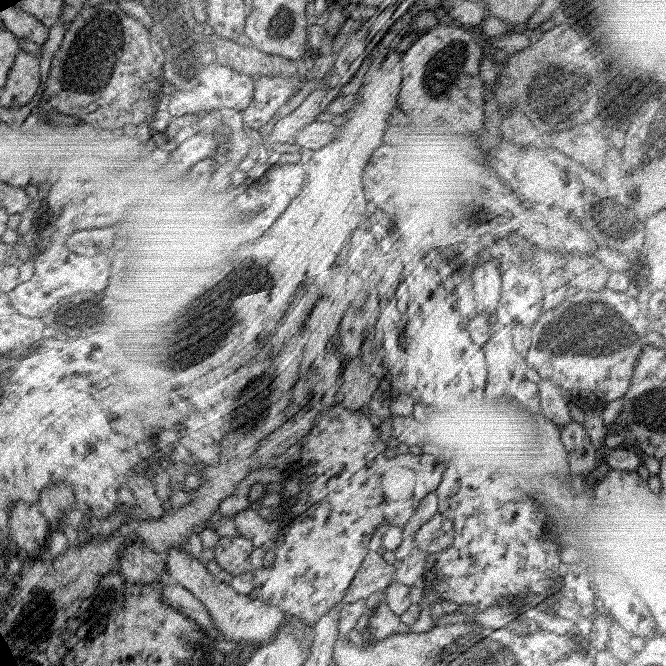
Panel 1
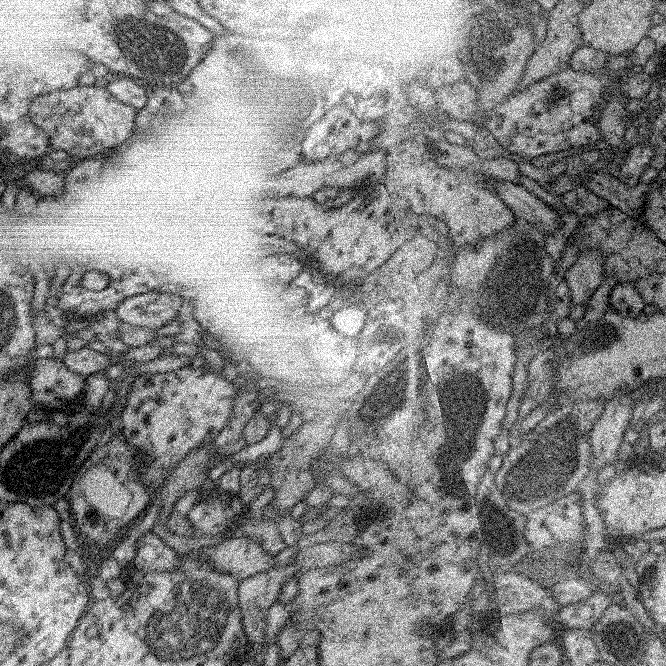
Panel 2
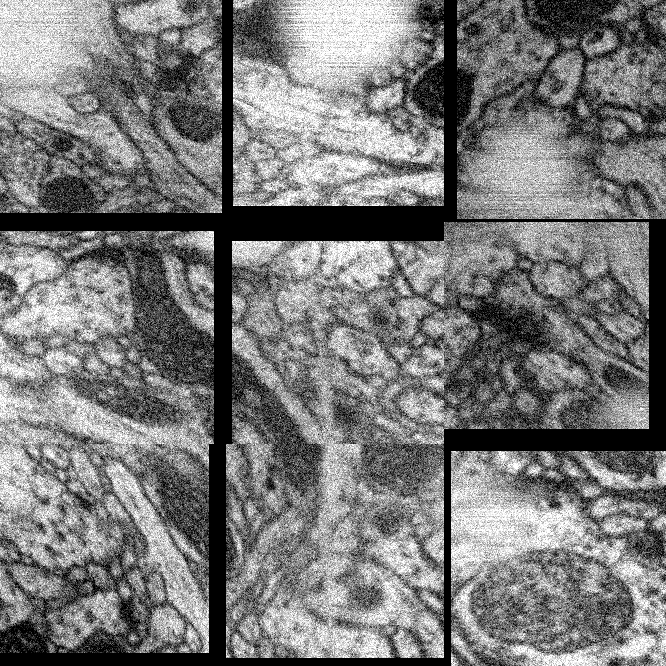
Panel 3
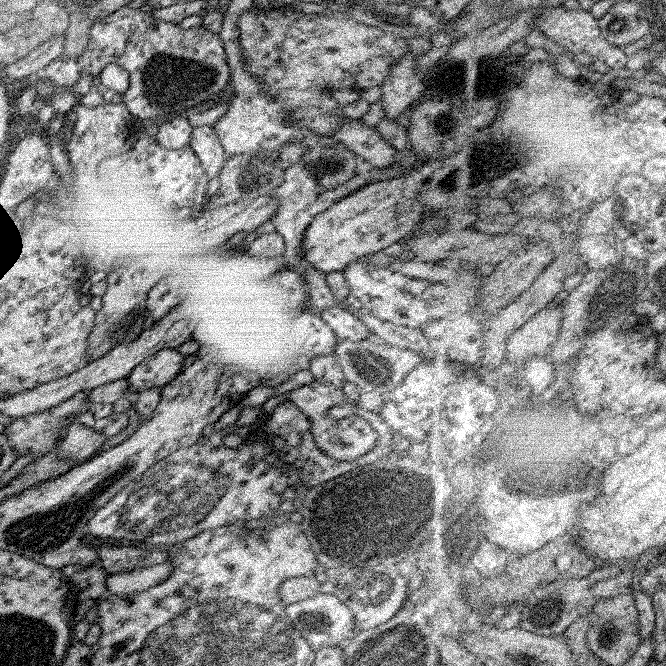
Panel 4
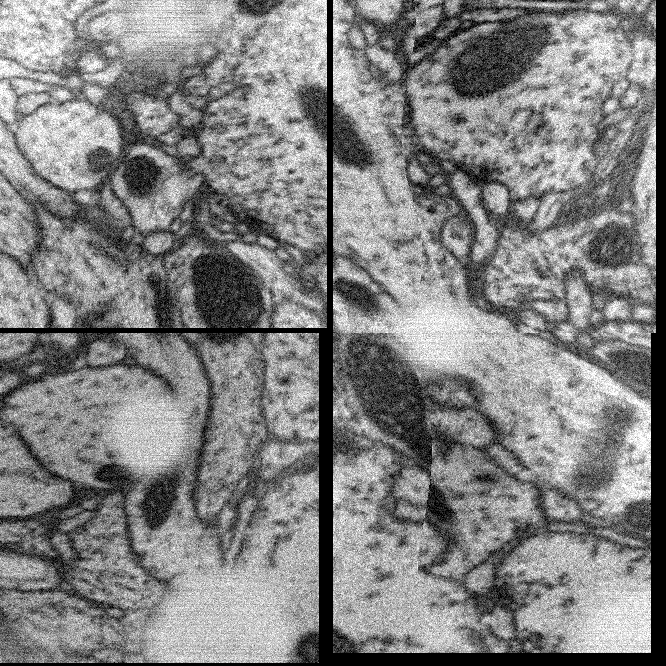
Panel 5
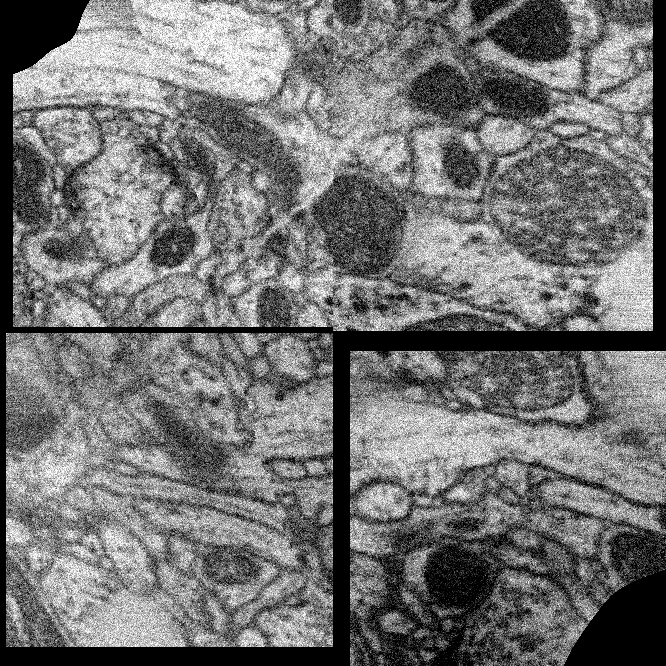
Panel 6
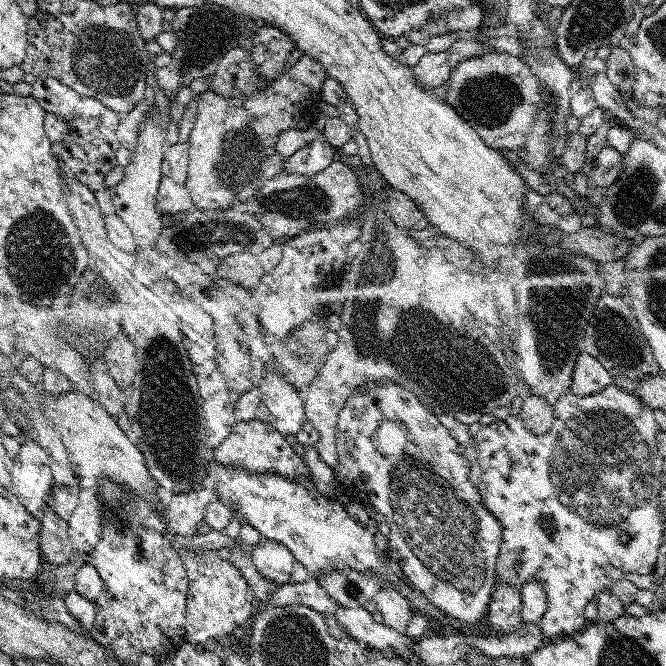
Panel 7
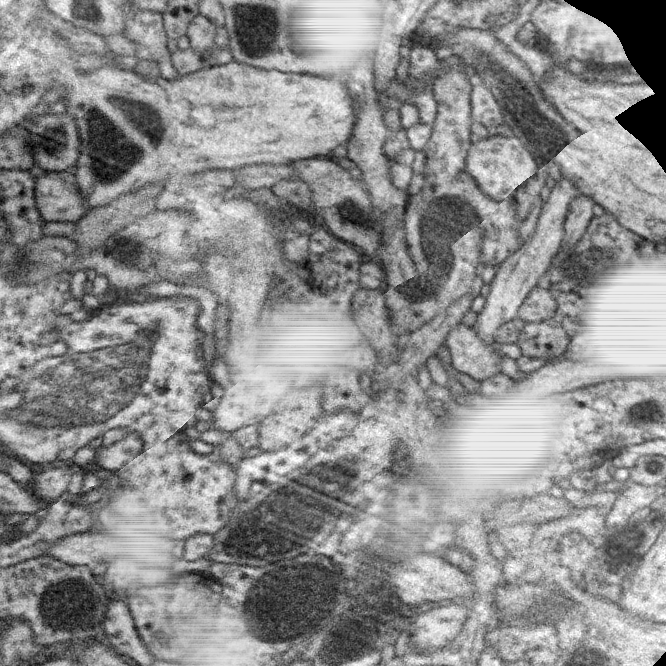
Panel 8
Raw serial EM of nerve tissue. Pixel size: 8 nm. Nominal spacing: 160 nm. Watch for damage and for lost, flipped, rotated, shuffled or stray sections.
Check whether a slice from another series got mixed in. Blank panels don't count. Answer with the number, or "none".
5

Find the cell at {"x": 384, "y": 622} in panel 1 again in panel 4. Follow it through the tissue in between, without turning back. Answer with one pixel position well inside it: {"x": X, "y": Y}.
{"x": 78, "y": 444}

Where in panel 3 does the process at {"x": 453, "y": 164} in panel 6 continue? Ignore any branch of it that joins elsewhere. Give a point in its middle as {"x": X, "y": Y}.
{"x": 458, "y": 560}

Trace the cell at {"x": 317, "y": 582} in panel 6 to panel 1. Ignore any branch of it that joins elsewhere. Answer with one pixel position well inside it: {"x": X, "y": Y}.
{"x": 623, "y": 498}

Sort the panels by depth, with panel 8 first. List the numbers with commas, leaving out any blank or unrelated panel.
8, 7, 6, 4, 3, 2, 1

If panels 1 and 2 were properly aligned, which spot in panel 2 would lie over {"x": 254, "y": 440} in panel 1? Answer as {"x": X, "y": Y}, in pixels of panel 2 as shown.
{"x": 353, "y": 418}

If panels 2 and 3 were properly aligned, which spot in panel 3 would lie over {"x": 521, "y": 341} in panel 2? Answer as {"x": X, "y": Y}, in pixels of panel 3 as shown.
{"x": 173, "y": 388}

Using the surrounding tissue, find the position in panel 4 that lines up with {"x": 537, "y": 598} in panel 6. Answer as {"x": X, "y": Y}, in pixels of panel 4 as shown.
{"x": 28, "y": 372}

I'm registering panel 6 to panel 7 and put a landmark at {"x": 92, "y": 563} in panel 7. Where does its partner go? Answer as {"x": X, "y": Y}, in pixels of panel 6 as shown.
{"x": 243, "y": 624}

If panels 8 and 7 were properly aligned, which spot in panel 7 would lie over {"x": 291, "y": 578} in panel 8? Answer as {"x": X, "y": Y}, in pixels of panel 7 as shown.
{"x": 136, "y": 487}

